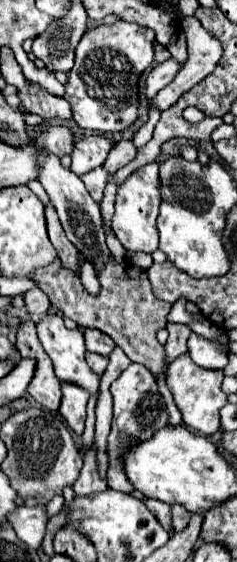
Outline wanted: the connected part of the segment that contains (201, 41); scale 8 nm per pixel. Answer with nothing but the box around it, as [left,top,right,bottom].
[147,17,221,109]

